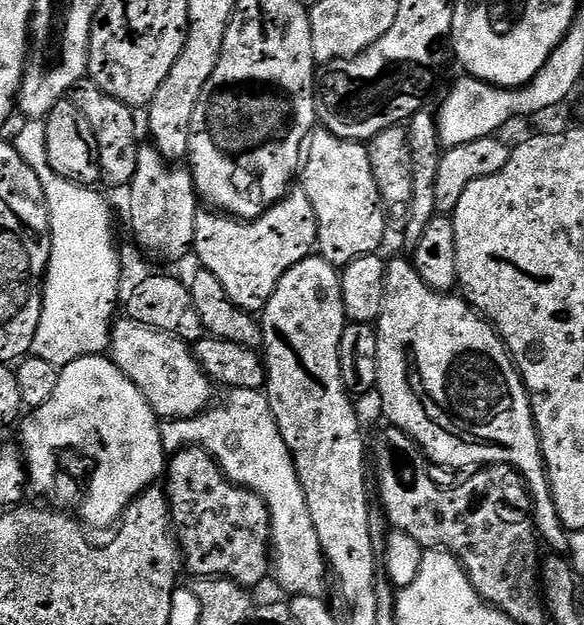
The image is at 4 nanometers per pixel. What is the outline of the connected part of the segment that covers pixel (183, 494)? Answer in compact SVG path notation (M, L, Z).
M183 447L170 456L165 472L167 504L171 510L171 526L179 544L182 562L195 577L231 579L251 589L269 575L269 544L271 542L271 518L267 503L256 491L238 487L227 478L217 461L199 447Z

